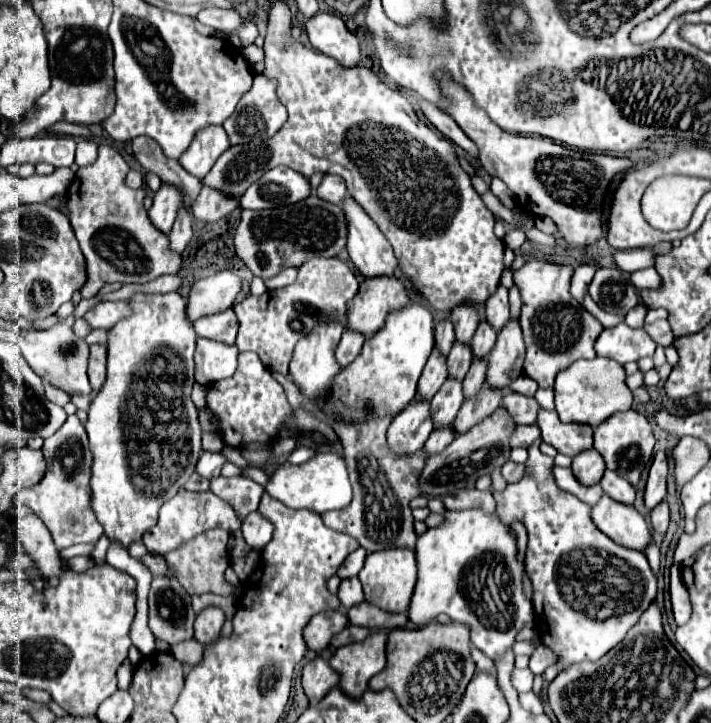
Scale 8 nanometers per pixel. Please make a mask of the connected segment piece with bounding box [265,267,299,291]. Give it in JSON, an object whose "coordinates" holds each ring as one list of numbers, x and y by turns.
{"coordinates":[[289,267,289,269,285,269,285,271,281,271,277,277,273,277,273,279,265,279,265,285,267,285,267,289,279,289,279,287,285,287,285,285,289,285,289,283,293,283,295,279,297,279,297,271,299,269,295,269,295,267]]}

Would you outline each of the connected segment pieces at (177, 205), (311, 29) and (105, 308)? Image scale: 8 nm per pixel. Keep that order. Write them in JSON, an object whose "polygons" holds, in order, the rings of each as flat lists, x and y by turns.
{"polygons":[[[163,183,161,189,153,197,153,207,147,213,149,213,151,223,159,231,169,233,171,225,173,225,173,221,175,221,175,217,177,217,177,213,179,213,181,207,187,207,185,193,179,191,177,187,173,187,173,185]],[[317,13,305,21,305,29,311,45,337,59,345,67,353,67,359,61,359,41,345,27,343,19,335,13]],[[101,301,91,311,85,313,85,319,93,329,111,329,121,319,127,319,133,313,129,301]]]}

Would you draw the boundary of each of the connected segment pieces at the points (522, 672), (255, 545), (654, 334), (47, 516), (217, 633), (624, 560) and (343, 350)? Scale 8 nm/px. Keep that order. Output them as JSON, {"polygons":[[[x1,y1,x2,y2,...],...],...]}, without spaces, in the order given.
{"polygons":[[[515,667,515,669,513,669,511,681,513,681,513,686,519,693,527,693,527,691,531,691,533,680,534,674,529,668,519,669]],[[257,511,249,513,249,517,245,517,241,531,243,531,245,543,257,551,263,549,273,537,273,525,267,519,263,519]],[[659,319,659,321,655,321,653,325,643,325,643,329,647,331,647,335,649,335,657,345,663,345,663,347,671,345,673,339,675,339,673,333,671,333,669,323,667,323,665,319]],[[69,415,65,425,43,443,43,455,47,461,47,473,41,479,41,483,21,491,17,503,29,507,37,517,43,519,47,525,55,547,65,549,79,543,91,543,95,545,99,537,103,535,103,529,99,527,91,503,89,503,89,479,91,479,91,449,87,441,87,433,83,423,77,419,77,415]],[[219,607,203,609,195,619,195,639,201,645,211,645,221,637,221,627,225,623,225,615]],[[535,441,529,447,527,459,527,475,521,483,507,485,503,491,493,491,497,501,497,513,509,525,511,521,523,521,529,545,527,545,527,575,533,583,533,607,535,607,535,631,541,637,541,643,549,647,559,659,557,669,563,671,573,663,581,661,597,661,611,647,615,647,627,631,639,621,641,613,653,603,657,595,657,579,647,563,645,553,633,551,613,543,605,533,601,533,589,517,591,507,577,499,575,495,557,487,553,477,553,459,539,451,539,443]],[[345,331,345,335,341,337,341,343,335,351,335,357,341,363,341,367,347,367,349,363,355,361,355,357,361,353,363,343,365,343,365,335,361,335,357,331]]]}

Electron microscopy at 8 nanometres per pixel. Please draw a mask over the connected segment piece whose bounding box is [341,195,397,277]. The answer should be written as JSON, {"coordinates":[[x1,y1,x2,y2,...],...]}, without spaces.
{"coordinates":[[347,195,341,203,341,211,345,211,347,227,347,253,355,267,365,275,393,275,397,267,397,259,389,241,377,229,373,219,365,215,363,207]]}

